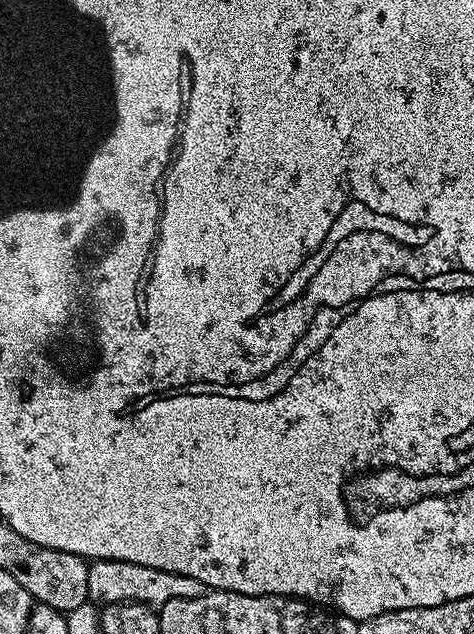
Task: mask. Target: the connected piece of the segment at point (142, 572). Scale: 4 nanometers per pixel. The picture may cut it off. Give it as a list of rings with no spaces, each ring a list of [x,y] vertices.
[[[116,559],[94,560],[89,565],[88,600],[96,605],[107,606],[115,603],[146,603],[156,609],[174,599],[201,597],[208,587],[193,577],[169,573],[165,569],[153,569],[149,565],[137,565]]]

